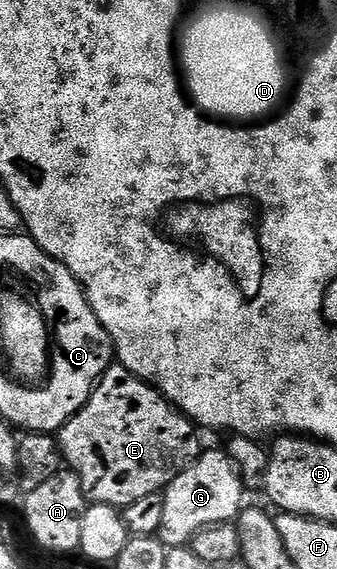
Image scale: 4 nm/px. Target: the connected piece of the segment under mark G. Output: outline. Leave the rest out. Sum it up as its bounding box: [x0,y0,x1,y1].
[158,449,246,548]

